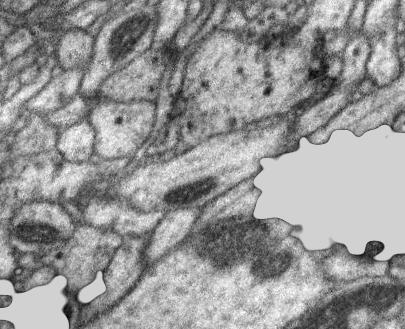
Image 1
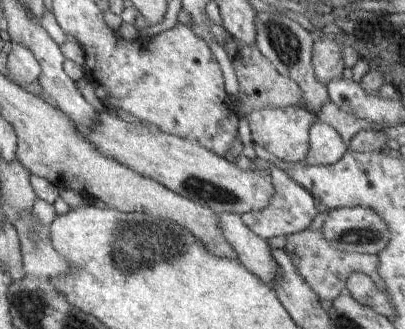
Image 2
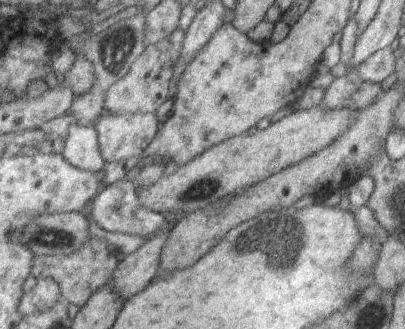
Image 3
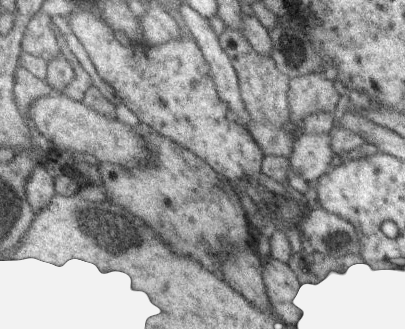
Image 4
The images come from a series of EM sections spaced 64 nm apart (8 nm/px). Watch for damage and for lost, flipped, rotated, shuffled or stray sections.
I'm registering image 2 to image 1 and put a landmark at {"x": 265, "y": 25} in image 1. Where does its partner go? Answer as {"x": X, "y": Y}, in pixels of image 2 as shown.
{"x": 139, "y": 25}

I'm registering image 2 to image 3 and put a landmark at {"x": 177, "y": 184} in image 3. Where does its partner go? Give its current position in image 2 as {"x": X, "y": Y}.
{"x": 227, "y": 184}

